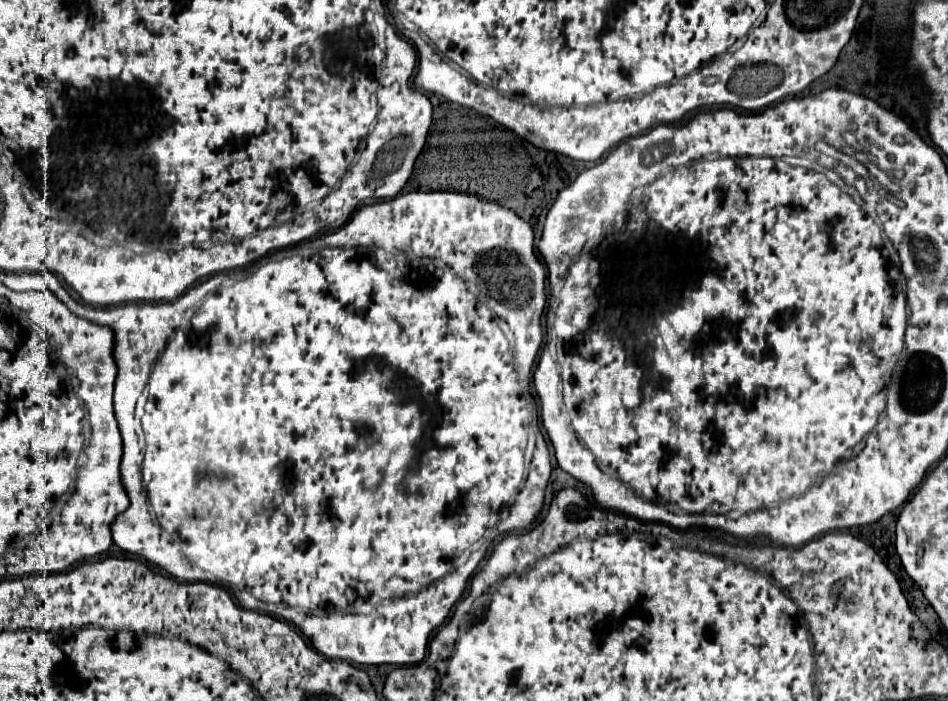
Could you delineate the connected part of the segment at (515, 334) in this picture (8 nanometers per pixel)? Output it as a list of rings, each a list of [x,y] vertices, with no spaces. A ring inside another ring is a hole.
[[[413,191],[413,192],[410,192],[410,193],[407,193],[407,195],[397,195],[397,197],[395,197],[395,199],[389,199],[389,201],[377,201],[377,203],[373,203],[373,205],[365,205],[365,207],[363,207],[363,209],[359,209],[359,211],[357,211],[357,213],[355,213],[355,217],[353,217],[353,219],[351,219],[351,221],[349,221],[349,223],[347,223],[347,225],[343,225],[343,227],[341,227],[341,229],[337,229],[337,231],[333,231],[333,233],[327,233],[327,235],[321,235],[321,237],[317,237],[317,239],[311,239],[311,241],[305,241],[305,243],[301,243],[301,245],[297,245],[297,253],[293,253],[293,251],[279,251],[279,253],[271,253],[271,255],[269,255],[269,257],[265,257],[265,259],[261,259],[261,261],[257,261],[257,263],[253,263],[253,265],[251,265],[251,267],[247,267],[247,269],[239,269],[239,271],[231,271],[231,273],[221,273],[221,275],[215,275],[215,277],[211,277],[211,279],[207,279],[207,281],[205,281],[205,283],[199,283],[199,285],[197,285],[197,287],[193,287],[193,289],[189,289],[189,291],[187,291],[187,293],[185,293],[185,295],[181,295],[181,297],[179,297],[179,299],[175,299],[175,301],[171,301],[171,303],[123,303],[123,305],[111,305],[111,307],[101,307],[101,309],[97,309],[97,307],[91,307],[91,305],[83,305],[83,303],[79,303],[79,301],[75,301],[75,299],[73,299],[73,297],[71,297],[71,295],[69,295],[69,293],[67,293],[67,307],[69,307],[69,309],[71,309],[71,311],[73,311],[73,313],[75,313],[75,315],[79,315],[79,317],[83,317],[83,319],[89,319],[89,321],[93,321],[93,323],[99,323],[99,325],[107,325],[107,327],[111,327],[111,329],[113,329],[113,331],[115,331],[115,361],[117,361],[117,367],[119,367],[119,375],[117,375],[117,381],[115,381],[115,399],[113,399],[113,403],[115,403],[115,417],[117,417],[117,421],[119,421],[119,429],[121,429],[121,437],[123,437],[123,459],[121,459],[121,481],[123,481],[123,487],[125,487],[125,491],[127,491],[127,495],[129,495],[129,501],[131,501],[131,505],[129,505],[129,509],[127,509],[127,511],[125,511],[125,513],[121,513],[121,515],[119,515],[119,517],[117,517],[117,519],[115,519],[115,521],[113,521],[113,525],[111,525],[111,531],[113,531],[113,541],[115,541],[115,543],[117,543],[117,545],[119,545],[119,547],[121,547],[121,549],[123,549],[123,551],[127,551],[127,553],[131,553],[131,555],[135,555],[135,557],[139,557],[139,559],[143,559],[143,561],[147,561],[147,563],[149,563],[149,565],[153,565],[153,567],[157,567],[157,569],[161,569],[161,571],[163,571],[163,573],[165,573],[165,575],[169,575],[169,577],[173,577],[173,579],[177,579],[177,581],[187,581],[187,583],[191,583],[191,581],[205,581],[205,582],[209,582],[209,583],[211,583],[211,584],[216,584],[216,585],[218,585],[218,586],[221,586],[221,587],[224,587],[224,588],[227,588],[227,589],[231,589],[231,593],[235,593],[235,599],[237,599],[237,601],[239,601],[239,605],[241,605],[241,607],[245,607],[245,609],[257,609],[257,611],[263,611],[263,613],[271,613],[271,615],[273,615],[273,617],[279,617],[279,619],[285,619],[285,621],[289,621],[289,623],[293,623],[293,625],[295,625],[295,627],[297,627],[297,629],[301,629],[301,633],[303,633],[303,635],[307,635],[307,637],[309,637],[309,641],[311,641],[311,643],[313,643],[313,647],[315,647],[315,649],[317,649],[317,651],[319,651],[319,653],[321,653],[321,655],[325,655],[325,657],[327,657],[327,659],[343,659],[343,661],[351,661],[351,663],[357,663],[357,665],[383,665],[383,663],[391,663],[391,665],[415,665],[415,663],[421,663],[421,661],[423,661],[423,657],[425,657],[425,651],[427,651],[427,641],[429,641],[429,635],[431,635],[431,631],[433,631],[433,629],[437,629],[437,627],[439,627],[439,625],[443,625],[443,623],[445,623],[445,619],[447,619],[447,617],[449,617],[449,613],[451,613],[451,607],[453,607],[453,605],[455,605],[455,603],[457,603],[457,599],[459,599],[459,597],[461,597],[461,593],[463,593],[463,589],[465,589],[465,585],[467,585],[467,581],[469,581],[469,578],[470,578],[470,577],[471,577],[471,575],[473,575],[473,573],[475,573],[475,569],[477,569],[477,565],[479,565],[479,561],[481,561],[481,559],[483,559],[483,555],[485,555],[485,549],[487,549],[487,550],[486,550],[486,555],[485,555],[485,557],[486,557],[486,556],[487,556],[487,553],[488,553],[488,551],[489,551],[489,550],[488,550],[488,549],[490,549],[490,548],[491,548],[491,547],[492,547],[492,546],[493,546],[493,544],[494,544],[494,542],[493,542],[493,541],[494,541],[494,540],[496,540],[496,539],[497,539],[497,536],[493,536],[493,535],[494,535],[494,533],[495,533],[495,528],[494,528],[494,527],[495,527],[495,525],[497,525],[497,533],[503,533],[503,531],[505,531],[505,533],[507,533],[507,531],[512,531],[512,532],[510,532],[510,533],[518,533],[518,532],[524,532],[524,531],[528,531],[528,530],[523,530],[523,531],[513,531],[513,529],[529,529],[529,527],[531,527],[531,523],[533,523],[533,521],[535,521],[535,517],[537,517],[537,513],[539,513],[539,511],[541,511],[541,505],[543,505],[543,497],[545,497],[545,489],[546,489],[546,487],[547,487],[547,485],[548,485],[548,482],[549,482],[549,479],[550,479],[550,476],[551,476],[551,472],[552,472],[552,466],[551,466],[551,461],[550,461],[550,454],[549,454],[549,450],[548,450],[548,447],[547,447],[547,444],[546,444],[546,442],[545,442],[545,439],[543,439],[543,435],[542,435],[542,433],[541,433],[541,431],[540,431],[540,426],[539,426],[539,423],[538,423],[538,421],[539,421],[539,413],[538,413],[538,409],[537,409],[537,406],[536,406],[536,403],[535,403],[535,399],[533,399],[533,397],[531,397],[531,395],[529,395],[529,387],[530,387],[530,377],[531,377],[531,375],[532,375],[532,369],[533,369],[533,367],[534,367],[534,363],[535,363],[535,359],[536,359],[536,356],[537,356],[537,353],[538,353],[538,352],[539,352],[539,350],[540,350],[540,347],[541,347],[541,343],[543,343],[543,329],[541,329],[541,315],[543,315],[543,313],[544,313],[544,310],[545,310],[545,301],[547,301],[547,295],[546,295],[546,293],[545,293],[545,284],[546,284],[546,278],[547,278],[547,272],[546,272],[546,268],[545,268],[545,266],[544,266],[544,265],[543,265],[543,264],[542,264],[542,263],[539,263],[539,259],[537,259],[537,255],[535,255],[535,249],[533,249],[533,229],[531,229],[531,227],[529,227],[529,223],[525,223],[525,221],[523,221],[523,219],[521,219],[521,217],[517,217],[517,215],[515,215],[515,213],[513,213],[513,211],[511,211],[511,209],[505,209],[505,207],[501,207],[501,205],[497,205],[497,203],[493,203],[493,201],[483,201],[483,199],[477,199],[477,197],[475,197],[475,195],[465,195],[465,193],[455,193],[455,192],[449,192],[449,191],[433,191],[433,192],[428,192],[428,193],[427,193],[427,192],[422,192],[422,191]],[[495,253],[497,253],[497,259],[499,259],[499,261],[501,261],[501,263],[493,263],[493,261],[485,261],[485,259],[491,259],[491,255],[495,255]],[[477,269],[497,269],[497,273],[477,273]],[[245,547],[251,547],[251,565],[249,565],[249,555],[245,555]]]

